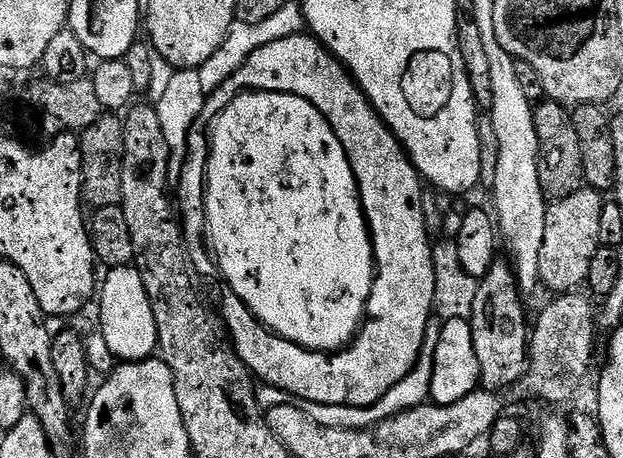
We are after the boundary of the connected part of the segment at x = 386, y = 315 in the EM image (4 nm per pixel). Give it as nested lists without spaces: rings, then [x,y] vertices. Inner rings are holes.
[[[296,34],[281,38],[277,42],[269,42],[269,46],[261,46],[253,50],[253,54],[249,54],[249,58],[241,67],[225,83],[220,84],[216,92],[208,95],[202,118],[196,120],[195,125],[189,130],[187,153],[181,161],[181,174],[174,185],[173,196],[177,201],[178,215],[182,217],[183,241],[187,247],[187,259],[191,261],[192,269],[212,267],[213,264],[213,257],[205,243],[204,224],[207,218],[209,195],[207,190],[208,122],[214,121],[234,96],[248,90],[284,92],[293,94],[297,98],[305,98],[305,102],[313,102],[313,106],[321,110],[325,122],[333,126],[333,132],[337,134],[345,154],[351,158],[351,169],[359,182],[359,197],[367,217],[367,231],[372,235],[371,245],[375,248],[375,281],[367,299],[367,310],[361,331],[350,346],[334,354],[314,352],[276,336],[270,328],[264,328],[262,322],[249,310],[249,306],[245,306],[245,302],[241,302],[241,298],[237,298],[235,292],[224,291],[221,315],[231,346],[252,377],[271,390],[280,388],[283,394],[295,395],[309,402],[329,406],[348,404],[351,407],[369,407],[377,403],[383,395],[397,386],[411,372],[418,360],[422,343],[429,338],[427,323],[430,322],[431,316],[433,317],[435,306],[435,257],[433,240],[427,237],[427,216],[423,213],[424,181],[419,171],[413,166],[413,162],[407,157],[407,151],[403,148],[402,142],[393,135],[387,123],[379,117],[377,110],[369,102],[369,98],[355,83],[354,76],[324,44],[310,34]]]

